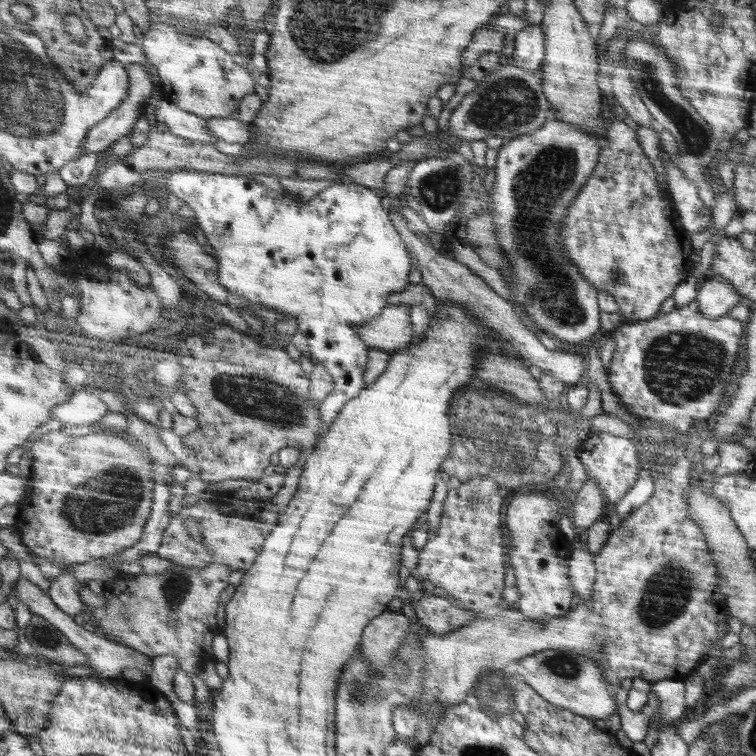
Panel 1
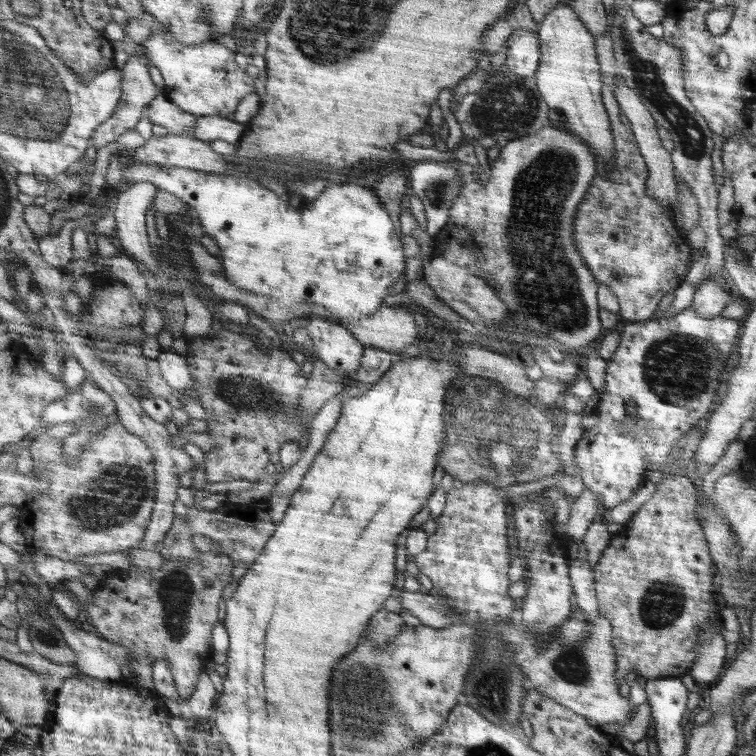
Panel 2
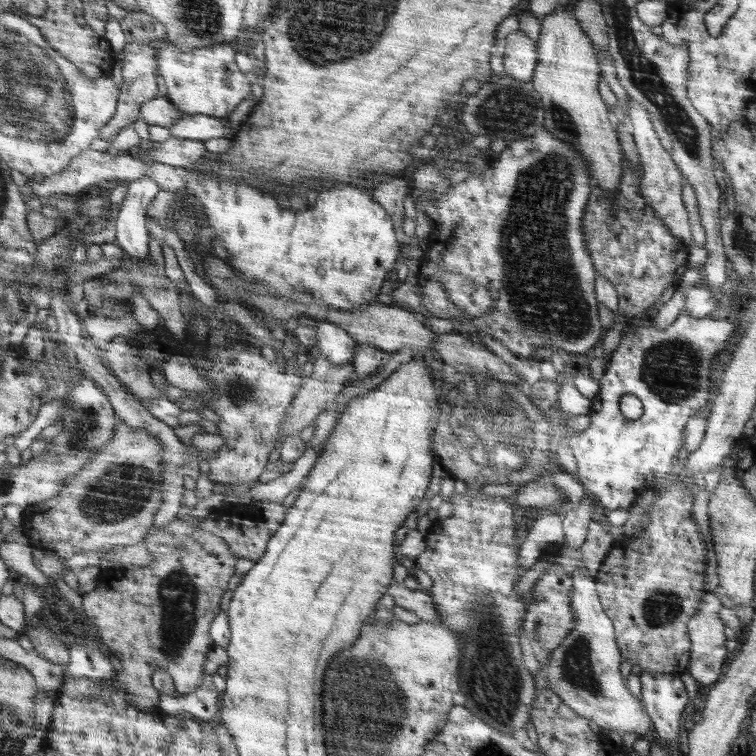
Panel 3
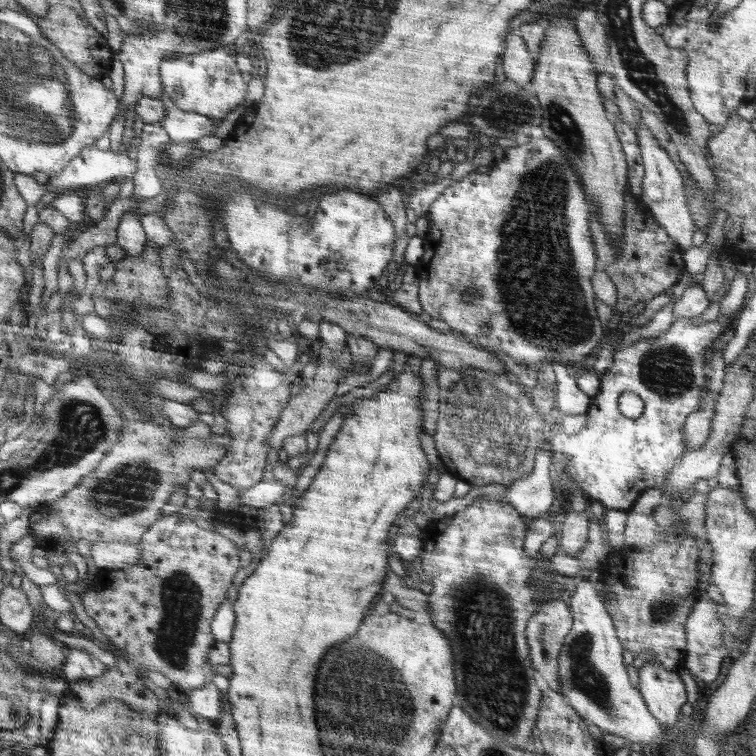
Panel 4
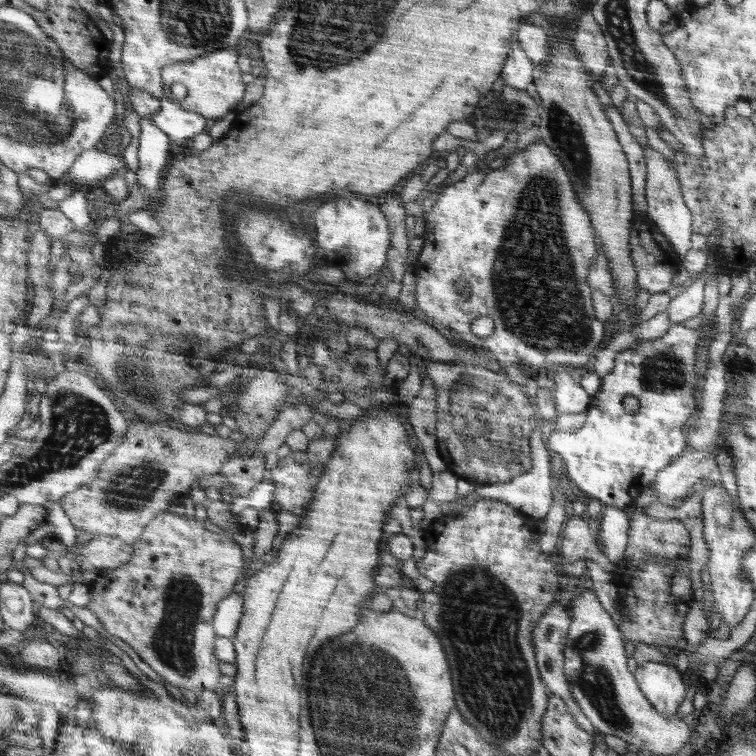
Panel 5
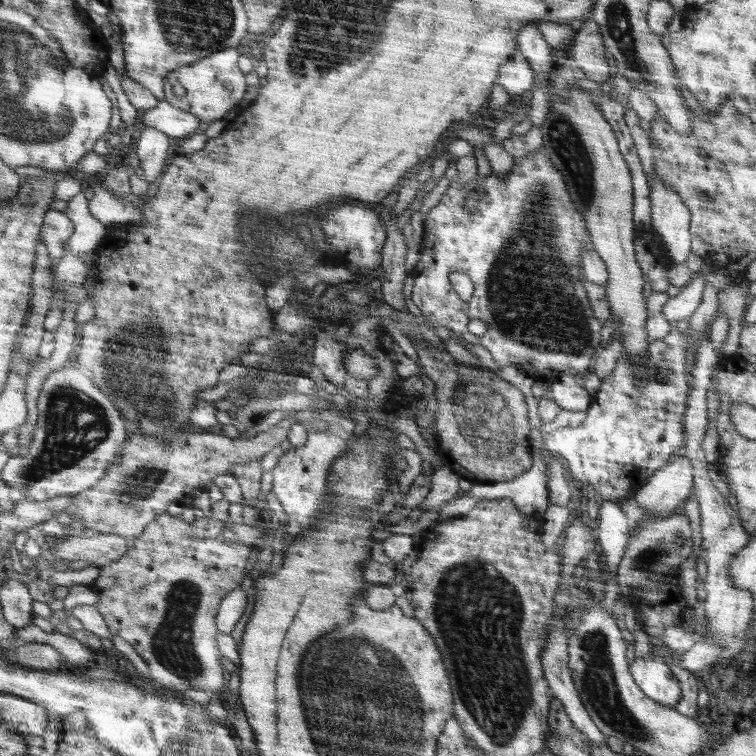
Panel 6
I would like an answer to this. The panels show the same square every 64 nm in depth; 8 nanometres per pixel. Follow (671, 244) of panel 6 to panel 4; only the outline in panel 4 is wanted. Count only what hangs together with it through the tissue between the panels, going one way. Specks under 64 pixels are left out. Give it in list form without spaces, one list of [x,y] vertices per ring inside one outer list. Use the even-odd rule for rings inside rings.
[[[642,119],[638,122],[636,128],[638,145],[641,147],[641,156],[643,157],[643,166],[645,168],[645,176],[641,184],[641,200],[643,204],[648,206],[654,218],[662,224],[662,228],[665,228],[670,240],[673,240],[674,244],[678,244],[684,252],[692,248],[695,224],[693,223],[691,210],[687,205],[682,174],[677,170],[674,162],[670,160],[665,149],[659,146],[659,143],[652,136],[652,132],[646,128],[646,124],[642,122]]]

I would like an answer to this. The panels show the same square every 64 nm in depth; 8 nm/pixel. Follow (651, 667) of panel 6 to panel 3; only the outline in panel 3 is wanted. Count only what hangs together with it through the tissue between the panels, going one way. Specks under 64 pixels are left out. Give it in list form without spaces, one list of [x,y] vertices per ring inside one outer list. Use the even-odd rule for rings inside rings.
[[[642,672],[640,675],[642,700],[646,713],[654,724],[660,745],[667,751],[679,748],[680,719],[688,706],[684,683],[672,674]]]

